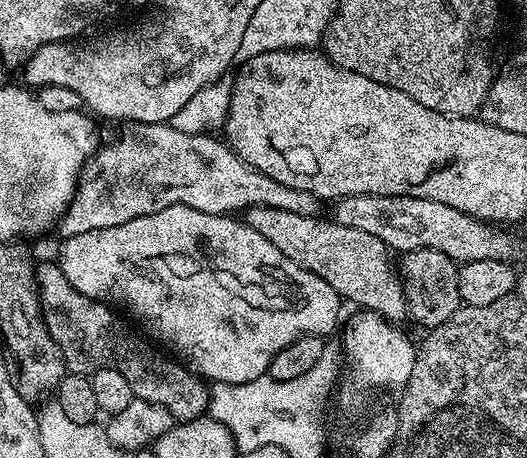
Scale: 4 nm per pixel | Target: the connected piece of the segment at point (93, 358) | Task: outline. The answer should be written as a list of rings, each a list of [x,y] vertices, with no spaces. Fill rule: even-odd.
[[[40,264],[35,271],[35,281],[39,284],[43,322],[47,325],[49,335],[53,335],[53,343],[61,347],[61,355],[70,372],[90,375],[102,369],[121,371],[121,375],[129,379],[129,387],[133,387],[138,400],[165,407],[165,411],[169,411],[176,422],[192,421],[208,412],[211,391],[204,378],[160,351],[150,340],[142,341],[118,317],[120,314],[110,304],[89,299],[89,295],[81,295],[81,291],[77,291],[77,287],[65,279],[58,264]]]

